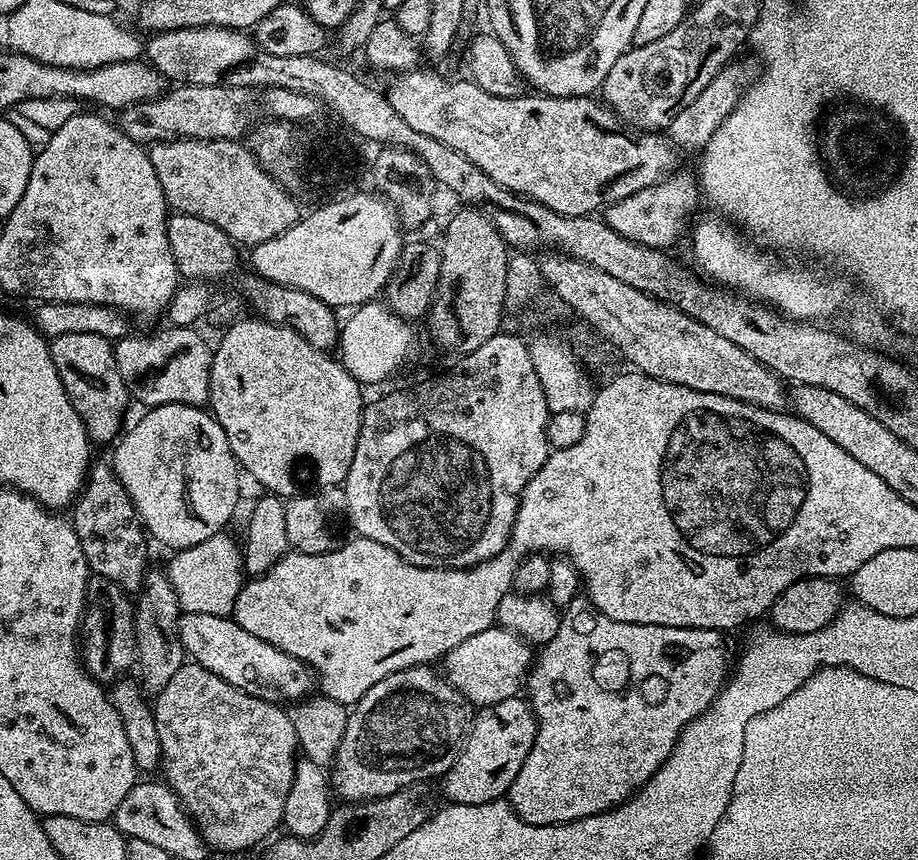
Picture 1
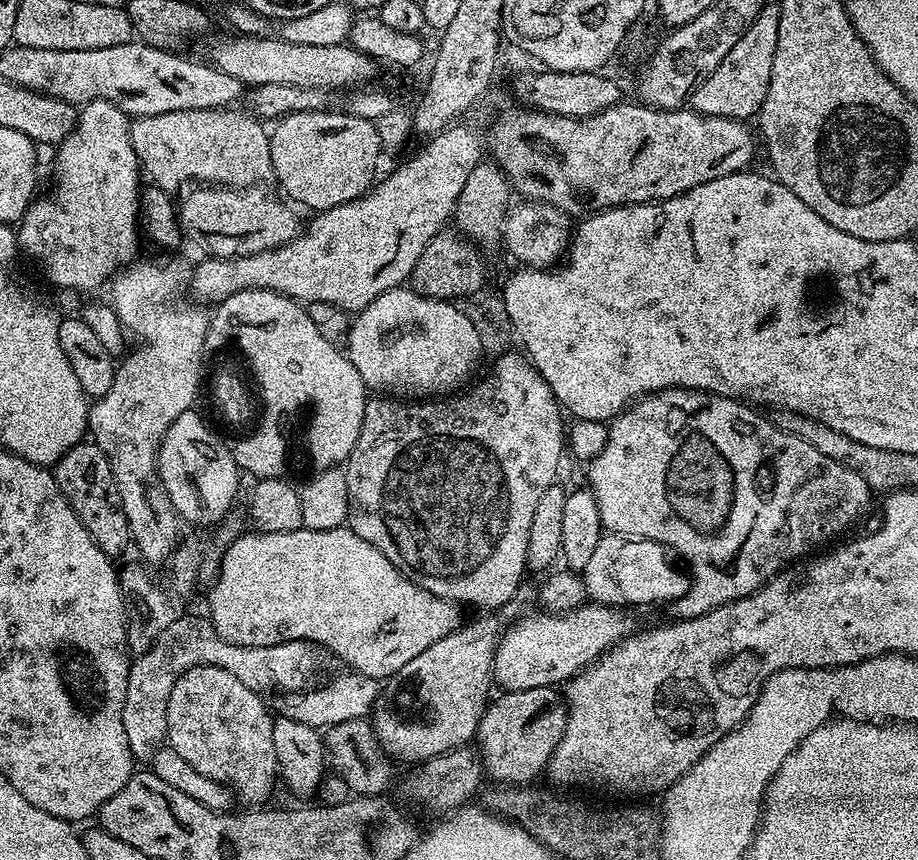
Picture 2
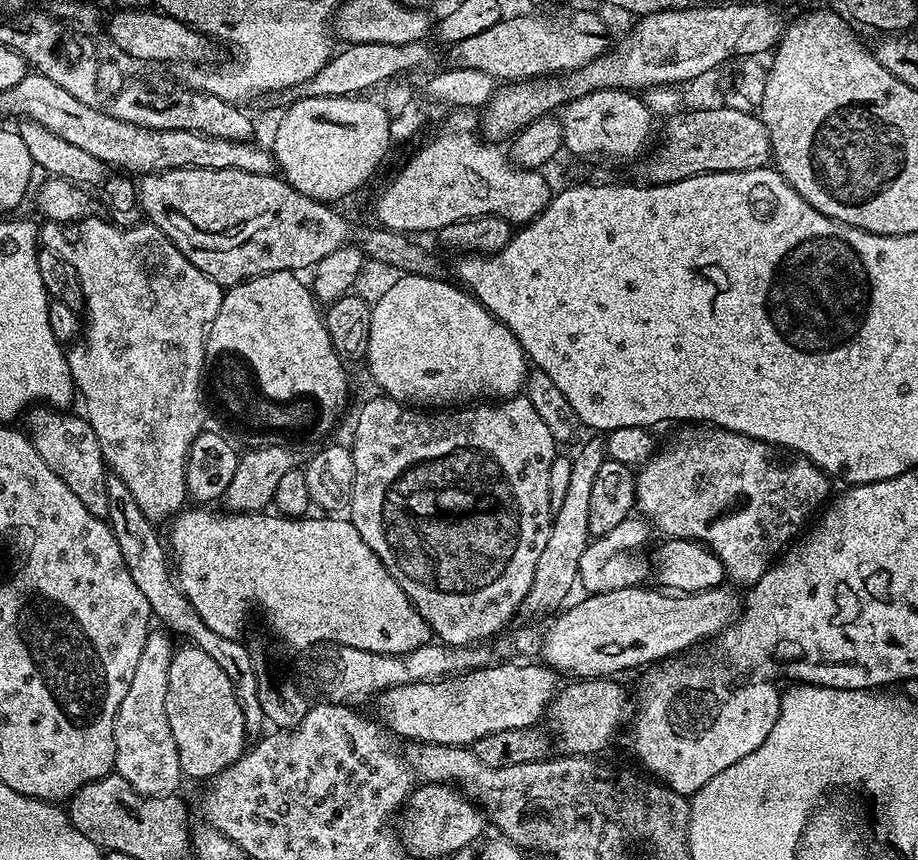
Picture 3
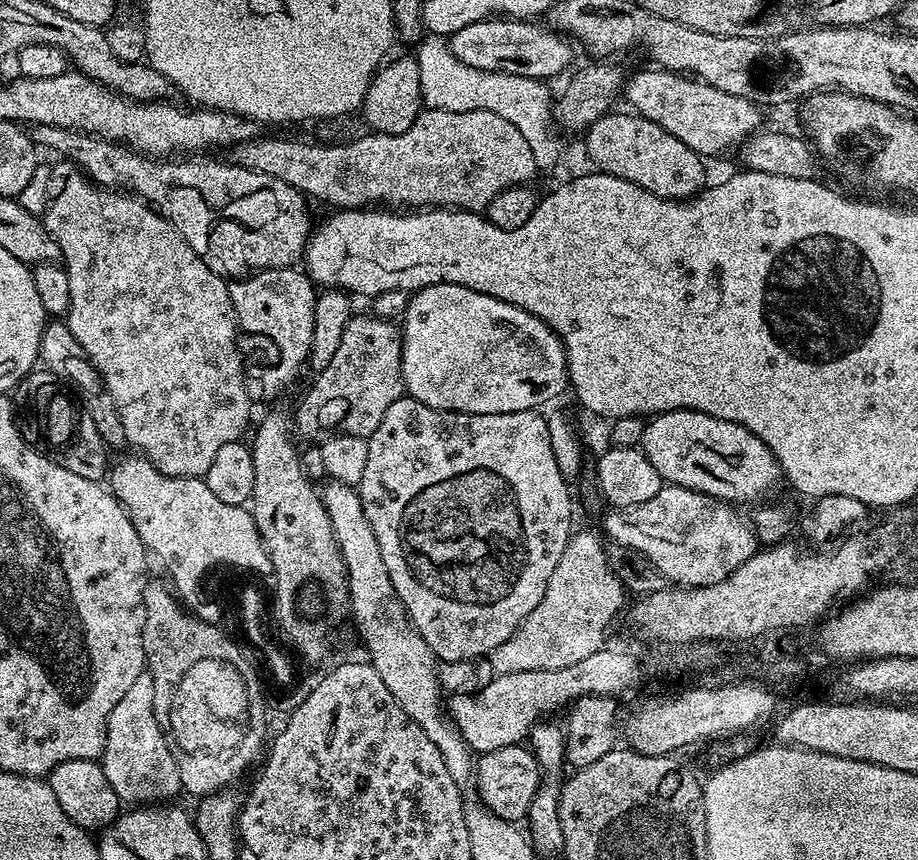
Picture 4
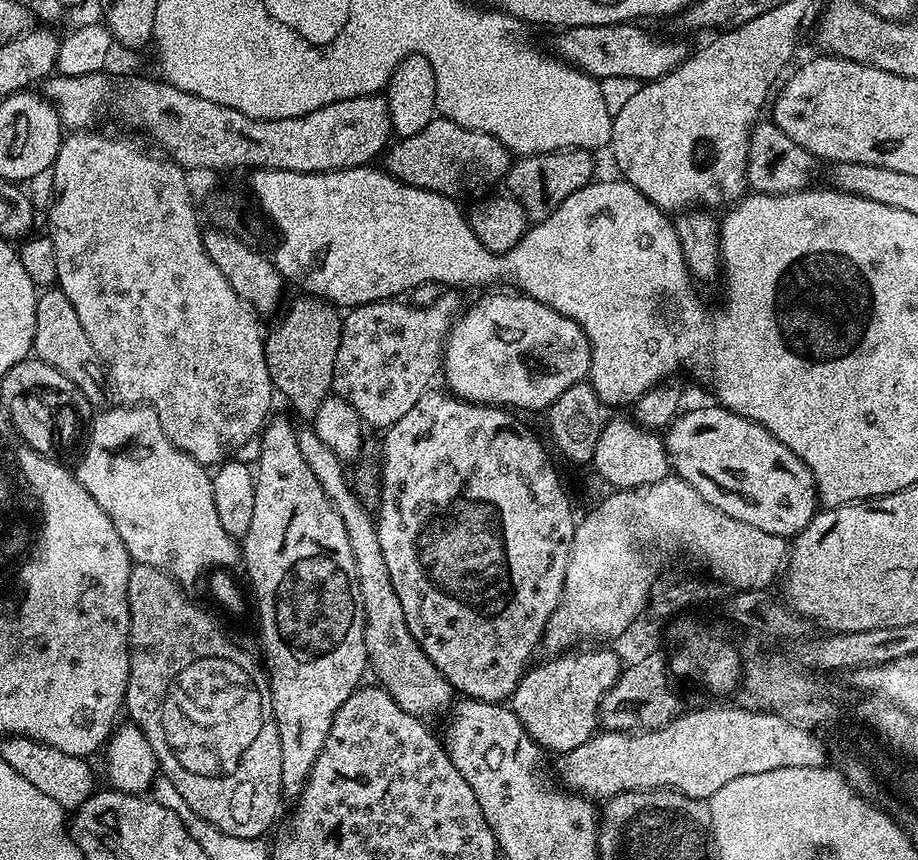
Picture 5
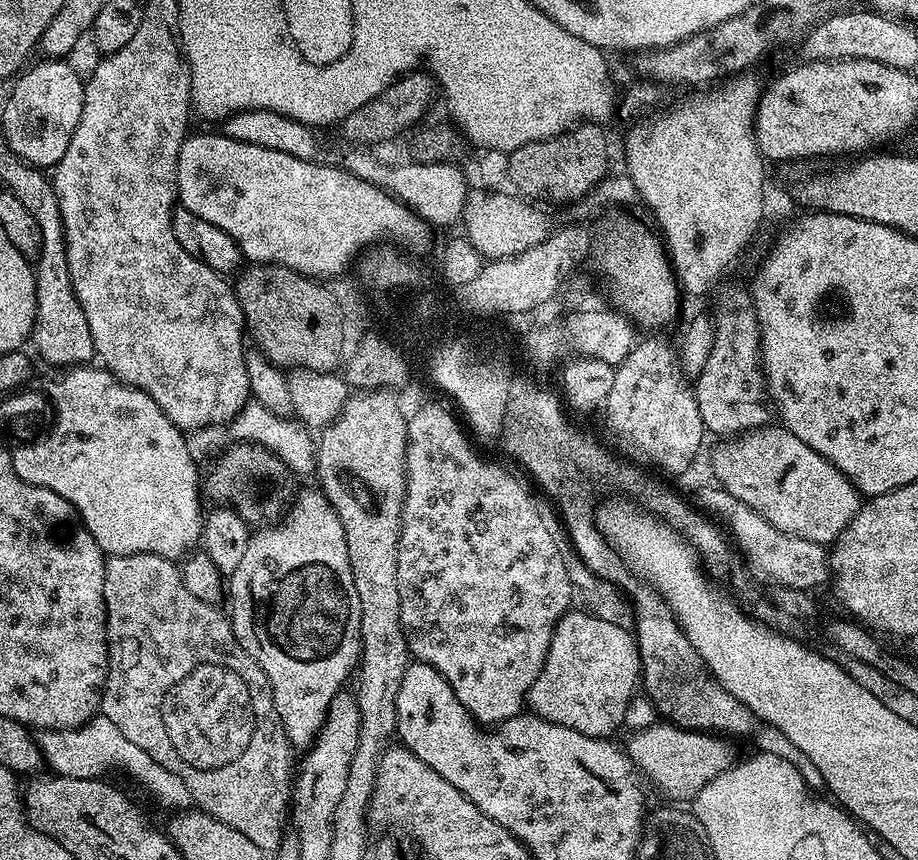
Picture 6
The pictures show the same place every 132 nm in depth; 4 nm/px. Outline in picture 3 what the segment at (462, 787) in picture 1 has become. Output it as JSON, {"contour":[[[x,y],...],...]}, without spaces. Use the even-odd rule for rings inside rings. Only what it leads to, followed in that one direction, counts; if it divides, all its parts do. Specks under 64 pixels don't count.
{"contour":[[[580,678],[569,688],[561,687],[552,699],[546,713],[552,719],[551,727],[564,735],[563,751],[577,756],[592,756],[600,751],[616,736],[616,731],[624,724],[628,712],[628,696],[616,678]]]}

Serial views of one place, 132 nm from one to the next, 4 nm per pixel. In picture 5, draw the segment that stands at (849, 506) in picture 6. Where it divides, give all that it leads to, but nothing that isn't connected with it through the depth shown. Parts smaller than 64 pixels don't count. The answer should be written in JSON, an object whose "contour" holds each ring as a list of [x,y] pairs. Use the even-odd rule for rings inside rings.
{"contour":[[[692,408],[676,416],[662,439],[671,471],[690,482],[722,514],[785,538],[795,538],[815,518],[818,497],[810,470],[794,450],[782,446],[758,422],[742,418],[729,408]]]}

